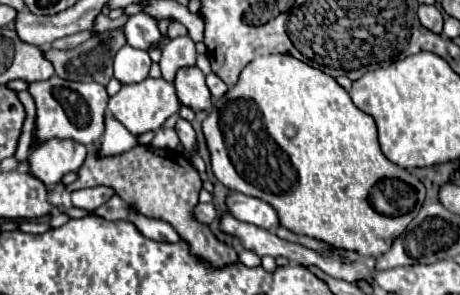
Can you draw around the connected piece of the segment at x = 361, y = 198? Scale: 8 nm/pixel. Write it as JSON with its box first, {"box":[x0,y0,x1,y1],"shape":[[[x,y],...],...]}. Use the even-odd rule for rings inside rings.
{"box":[203,55,425,255],"shape":[[[265,55],[251,61],[241,71],[239,81],[217,99],[215,107],[209,111],[203,121],[203,135],[211,153],[213,175],[227,189],[269,203],[277,211],[281,227],[347,251],[357,251],[361,255],[385,253],[395,237],[399,237],[419,213],[425,199],[423,183],[381,153],[373,117],[355,107],[349,93],[331,75],[289,55]],[[261,115],[265,131],[275,145],[261,145]],[[289,123],[297,127],[295,139],[287,139],[283,133]],[[379,179],[389,179],[389,185],[397,185],[397,201],[401,201],[399,213],[403,215],[393,217],[373,209],[369,193],[373,187],[371,183],[379,183]]]}

